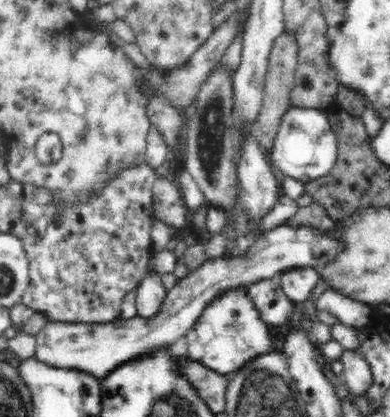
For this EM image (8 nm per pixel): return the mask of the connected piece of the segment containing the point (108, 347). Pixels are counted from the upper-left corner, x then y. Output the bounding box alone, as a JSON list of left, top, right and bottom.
[35,224,342,379]

